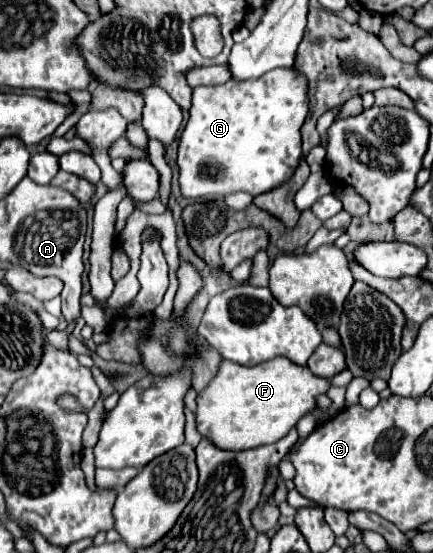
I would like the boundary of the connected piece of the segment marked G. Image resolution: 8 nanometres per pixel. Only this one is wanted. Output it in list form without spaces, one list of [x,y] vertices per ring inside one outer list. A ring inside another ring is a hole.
[[[279,67],[255,81],[227,81],[213,87],[195,87],[189,119],[179,137],[177,167],[179,189],[183,197],[203,195],[231,195],[231,193],[267,193],[287,183],[303,159],[301,149],[301,125],[309,115],[307,77],[295,67]]]

